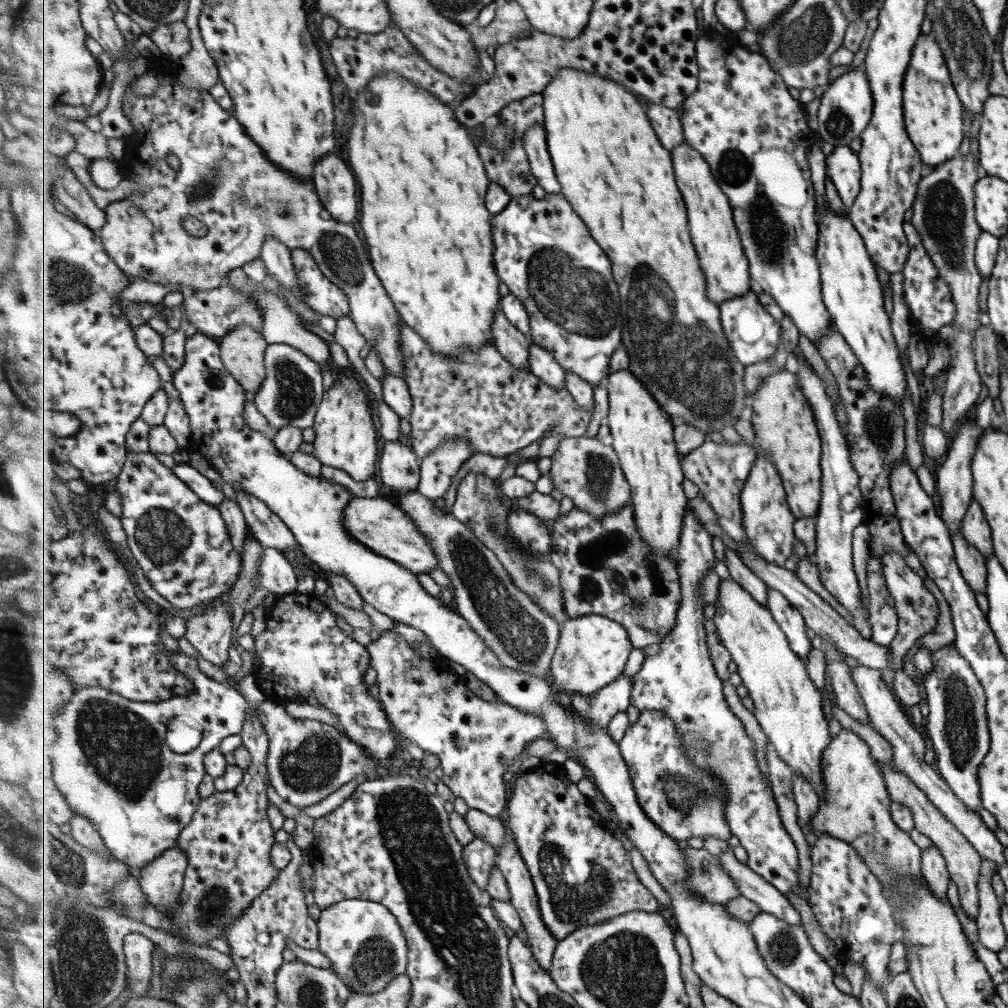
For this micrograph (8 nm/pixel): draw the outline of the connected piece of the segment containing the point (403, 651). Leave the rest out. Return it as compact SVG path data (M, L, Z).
M391 629L383 631L376 641L372 641L368 645L368 649L372 658L371 666L373 666L377 672L375 689L377 690L380 701L384 704L384 707L388 712L391 722L397 729L399 742L398 745L401 745L402 752L404 753L405 748L407 748L407 746L413 742L423 751L431 751L433 754L436 754L442 760L441 767L444 775L442 776L441 781L446 786L449 786L449 789L457 797L463 799L467 806L471 809L484 811L485 814L489 814L491 818L503 818L503 816L506 815L506 811L508 809L505 774L507 774L508 769L511 769L512 762L515 761L516 758L519 757L520 754L529 747L530 743L540 739L541 737L547 737L548 726L546 720L541 715L537 716L536 714L521 712L517 707L511 706L507 703L487 702L487 700L479 698L474 694L474 692L471 692L471 690L465 688L463 683L455 684L455 686L451 686L451 688L443 688L443 674L441 674L441 672L439 672L439 674L433 674L433 662L431 662L431 660L425 660L425 657L420 652L418 652L418 650L415 650L411 644L407 643L407 640L401 638L401 634L393 632Z

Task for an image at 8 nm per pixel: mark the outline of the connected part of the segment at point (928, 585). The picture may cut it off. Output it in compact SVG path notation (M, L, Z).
M929 577L922 579L922 583L927 591L935 598L938 611L937 624L935 625L933 632L921 636L911 648L908 648L906 652L907 660L910 660L910 664L913 666L914 664L913 660L911 660L911 656L913 656L917 647L925 647L930 651L937 650L945 645L949 645L954 641L955 637L950 612L943 595Z

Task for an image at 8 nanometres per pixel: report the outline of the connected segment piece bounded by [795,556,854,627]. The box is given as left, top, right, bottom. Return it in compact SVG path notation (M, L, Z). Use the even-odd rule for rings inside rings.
M801 557L801 561L797 564L795 570L796 577L801 580L805 586L811 591L815 592L823 601L825 601L848 625L851 627L853 624L853 616L851 612L845 610L841 604L839 604L825 588L819 582L819 572L816 568L815 563L811 563L807 557Z

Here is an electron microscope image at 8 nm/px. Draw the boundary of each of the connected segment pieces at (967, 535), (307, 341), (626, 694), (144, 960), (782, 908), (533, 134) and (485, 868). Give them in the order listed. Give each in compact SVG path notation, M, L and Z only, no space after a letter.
M972 500L960 522L960 534L985 558L993 553L990 528L978 502Z
M254 283L255 299L261 305L265 315L264 338L268 344L288 344L303 350L305 355L317 363L331 361L331 350L325 340L313 332L309 332L299 316L291 312L291 308L281 300L275 292L269 292L262 283Z
M624 672L615 682L608 684L595 694L580 692L569 694L571 704L580 716L588 718L590 726L607 728L619 712L625 712L629 708L633 683L633 676Z
M132 935L127 936L124 942L124 951L126 954L126 961L128 964L129 979L127 979L127 985L132 988L133 997L149 997L149 986L151 986L151 976L153 976L153 962L151 962L151 956L153 956L154 940L151 937L145 935Z
M732 849L721 854L720 861L745 898L756 902L764 912L789 922L791 926L801 926L801 913L793 907L788 897L763 876L751 870L748 864L741 864Z
M540 124L529 129L524 138L532 173L546 194L560 194L562 184L559 182L554 162L548 145L548 132Z
M475 838L475 841L464 848L464 856L472 879L481 887L481 890L486 890L492 870L497 865L497 850L491 843Z

